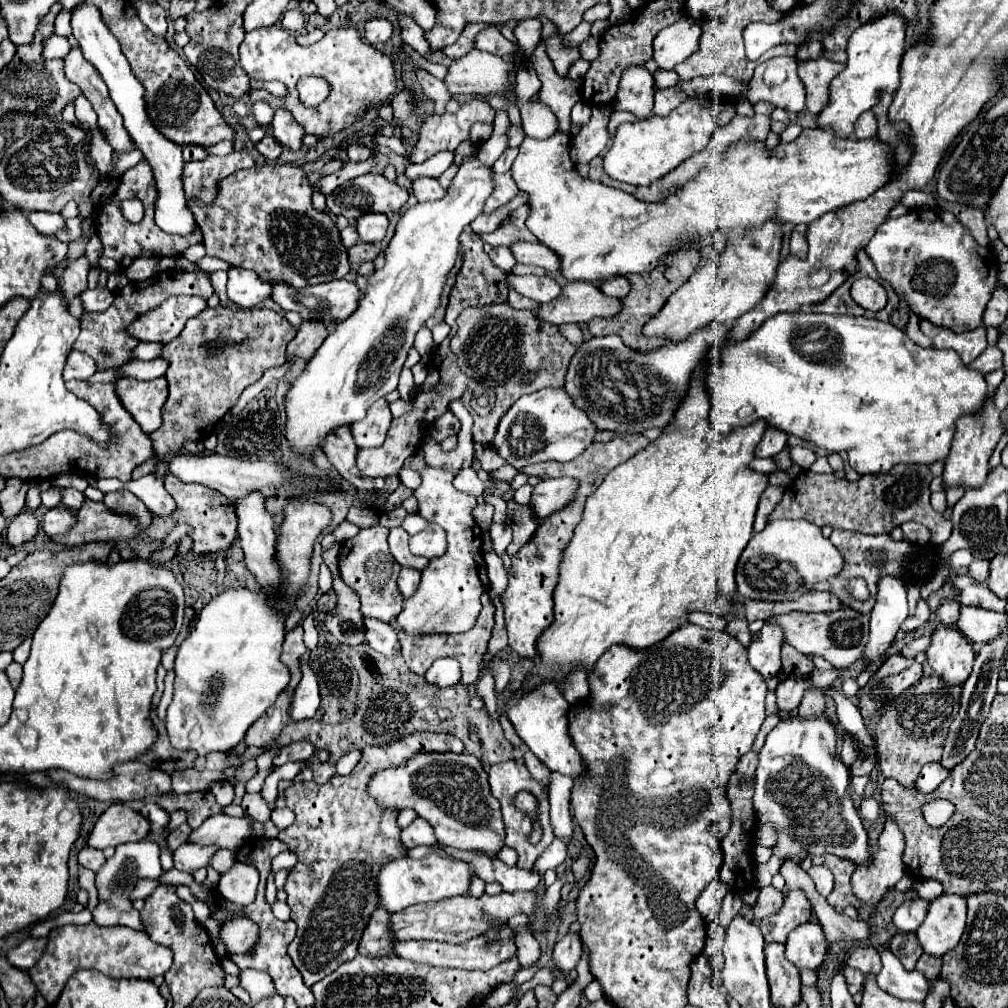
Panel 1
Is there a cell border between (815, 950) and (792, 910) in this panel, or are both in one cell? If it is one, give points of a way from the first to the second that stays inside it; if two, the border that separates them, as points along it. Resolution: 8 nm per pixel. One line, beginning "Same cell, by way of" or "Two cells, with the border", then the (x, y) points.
Two cells, with the border (785, 945), (785, 942), (787, 941), (787, 936), (795, 928), (798, 928), (801, 924), (805, 924), (805, 922), (811, 921)

